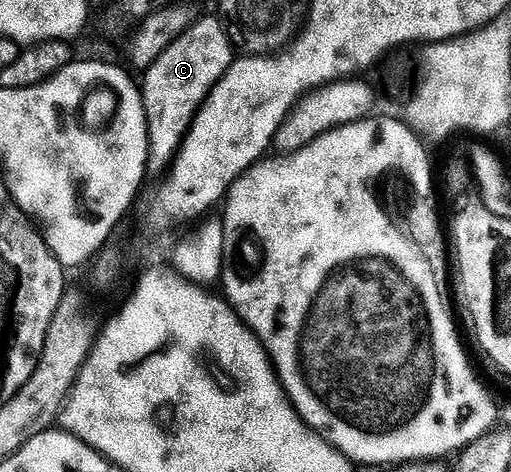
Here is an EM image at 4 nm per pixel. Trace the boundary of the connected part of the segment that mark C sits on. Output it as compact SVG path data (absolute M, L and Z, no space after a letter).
M196 18L181 37L157 57L157 61L146 68L147 75L141 79L143 108L147 114L147 170L166 172L175 158L187 130L193 125L195 114L203 108L215 84L229 70L237 58L231 36L227 34L222 18Z

